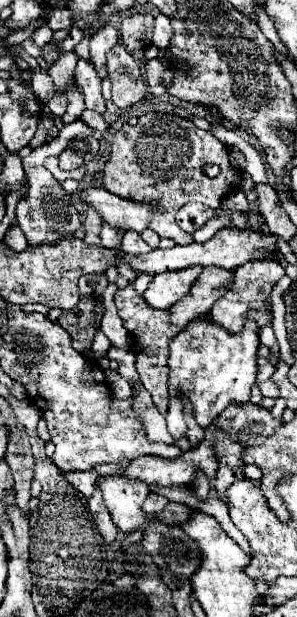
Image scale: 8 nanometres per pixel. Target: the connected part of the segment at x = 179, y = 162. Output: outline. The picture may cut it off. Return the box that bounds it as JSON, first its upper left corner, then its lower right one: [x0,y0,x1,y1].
[103,112,241,244]

